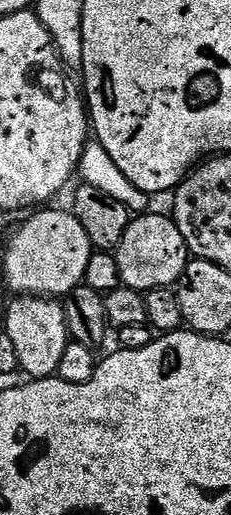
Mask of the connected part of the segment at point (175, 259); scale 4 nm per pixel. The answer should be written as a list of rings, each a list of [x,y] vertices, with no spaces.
[[[153,211],[134,215],[115,249],[122,285],[142,294],[156,288],[173,288],[191,259],[187,242],[183,242],[172,215],[160,216]]]

